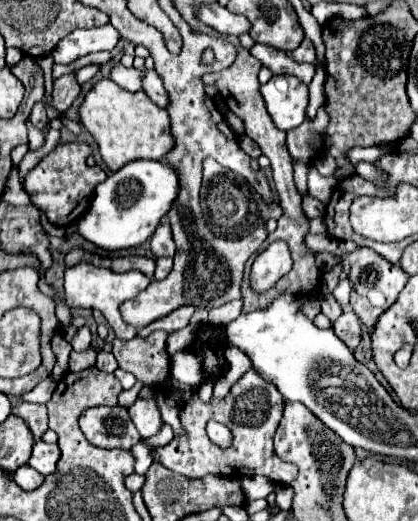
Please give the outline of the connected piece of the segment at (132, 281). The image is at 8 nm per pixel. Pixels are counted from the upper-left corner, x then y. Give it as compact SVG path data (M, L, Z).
M81 262L81 264L65 268L65 300L67 300L69 308L77 306L77 308L99 310L119 340L131 340L131 338L135 338L137 330L123 324L123 320L119 316L119 304L137 296L141 290L145 290L149 286L149 282L151 280L141 270L129 270L123 274L115 274L107 268L97 268L93 264Z

